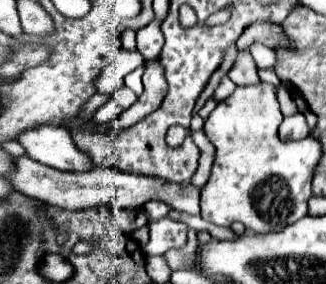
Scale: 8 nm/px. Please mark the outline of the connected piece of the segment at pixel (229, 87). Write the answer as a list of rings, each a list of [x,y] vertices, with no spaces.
[[[225,77],[225,79],[221,81],[221,85],[219,85],[219,89],[215,91],[213,99],[215,99],[217,103],[221,103],[223,99],[227,99],[227,97],[229,97],[229,95],[235,91],[235,87],[237,87],[237,85],[235,85],[235,83],[233,83],[229,77]]]

